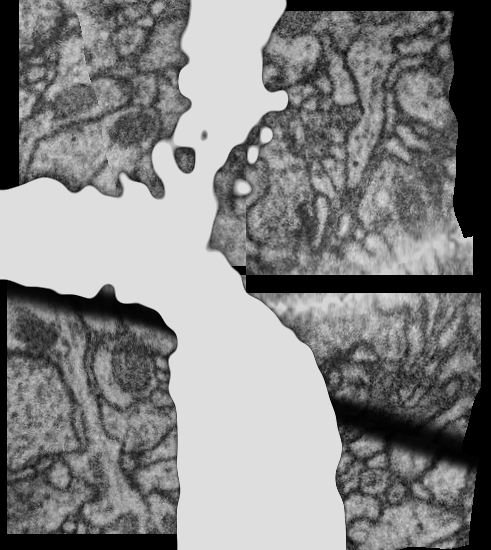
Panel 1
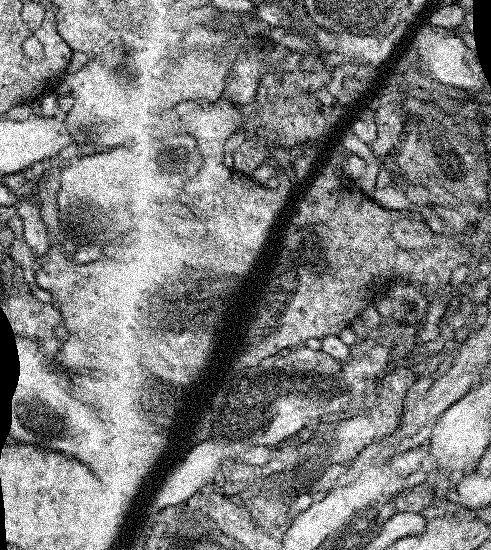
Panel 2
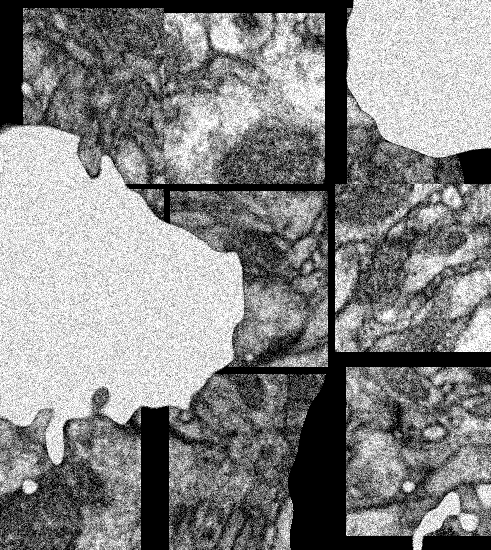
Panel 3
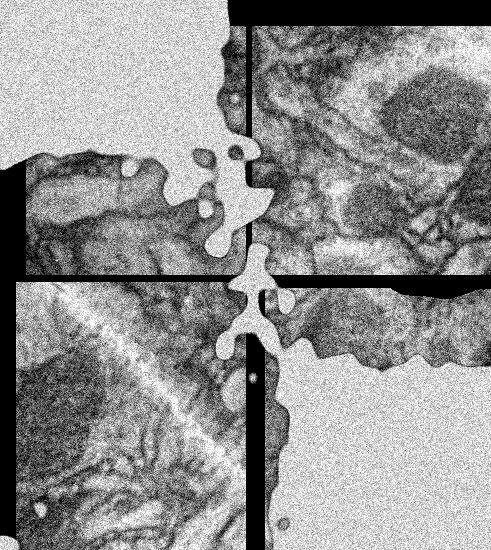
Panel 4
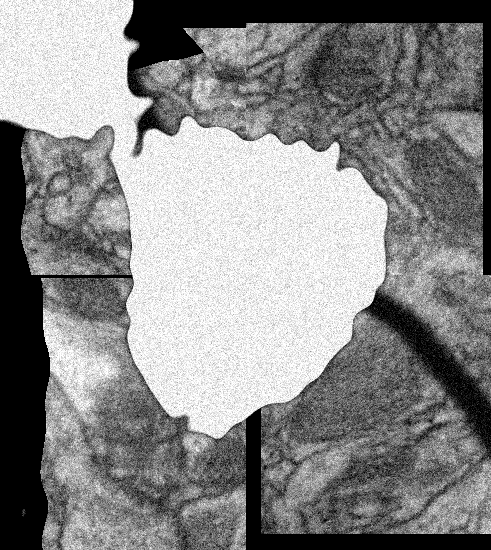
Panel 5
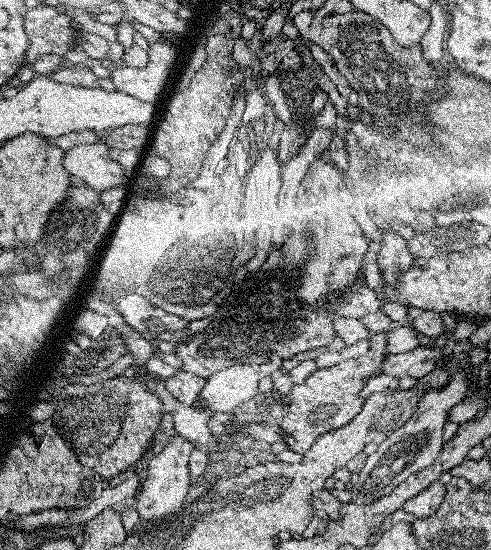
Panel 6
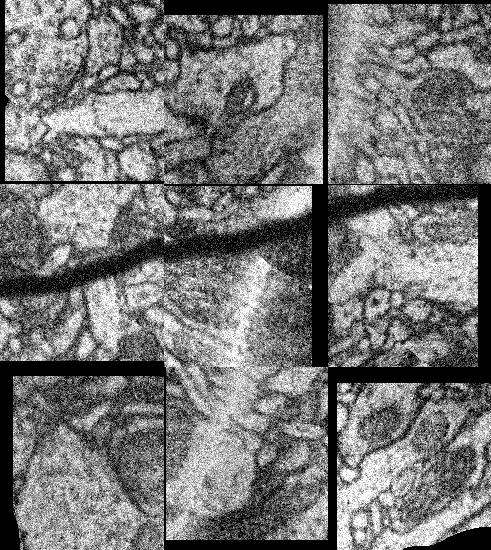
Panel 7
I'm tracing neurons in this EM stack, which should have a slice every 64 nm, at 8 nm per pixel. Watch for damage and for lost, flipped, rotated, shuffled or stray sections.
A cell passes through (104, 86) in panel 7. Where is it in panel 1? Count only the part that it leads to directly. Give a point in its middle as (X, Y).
(129, 39)

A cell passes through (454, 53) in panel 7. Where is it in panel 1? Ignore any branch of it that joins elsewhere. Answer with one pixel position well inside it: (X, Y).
(422, 95)

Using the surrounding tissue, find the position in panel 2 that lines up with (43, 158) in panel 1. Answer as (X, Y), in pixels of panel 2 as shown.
(72, 186)

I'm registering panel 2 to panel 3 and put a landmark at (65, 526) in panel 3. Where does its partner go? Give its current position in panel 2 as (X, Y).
(281, 285)

